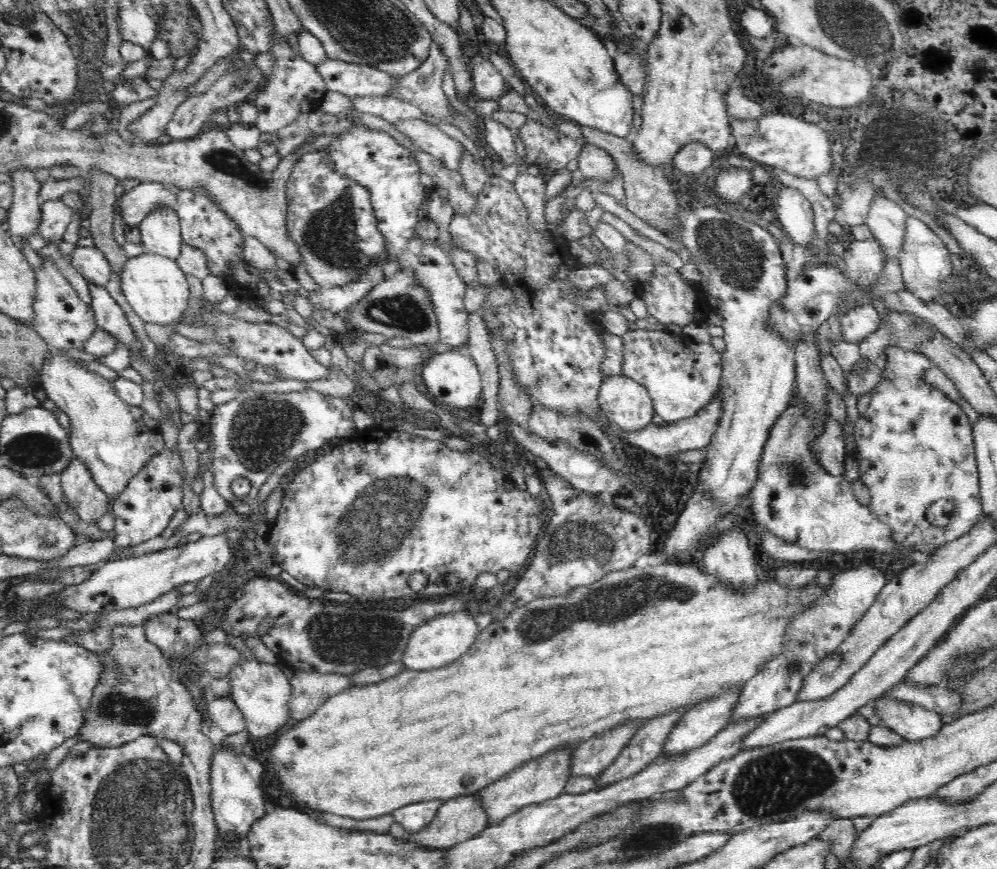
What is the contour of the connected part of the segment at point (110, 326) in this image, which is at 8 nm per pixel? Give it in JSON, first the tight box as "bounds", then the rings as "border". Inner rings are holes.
{"bounds":[86,280,135,353],"border":[[[89,280],[86,281],[92,297],[90,305],[93,307],[98,327],[120,337],[121,342],[134,353],[134,343],[132,342],[134,342],[135,335],[124,310],[110,296],[106,287],[94,284]]]}

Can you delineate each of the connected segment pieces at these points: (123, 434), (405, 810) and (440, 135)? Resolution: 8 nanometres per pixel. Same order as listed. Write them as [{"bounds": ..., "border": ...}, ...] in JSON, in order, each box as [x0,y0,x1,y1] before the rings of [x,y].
[{"bounds":[40,345,164,497],"border":[[[49,345],[46,348],[40,372],[42,388],[69,416],[73,454],[85,460],[98,486],[116,497],[130,478],[164,450],[162,429],[140,406],[122,400],[112,379],[88,370],[81,360],[56,350]]]},{"bounds":[394,800,445,834],"border":[[[441,800],[416,801],[415,804],[403,805],[394,813],[395,821],[402,824],[406,834],[421,831],[430,824],[445,804]]]},{"bounds":[396,118,467,172],"border":[[[424,118],[396,123],[396,127],[408,136],[418,148],[438,158],[448,171],[459,172],[467,150],[456,139],[449,137]]]}]

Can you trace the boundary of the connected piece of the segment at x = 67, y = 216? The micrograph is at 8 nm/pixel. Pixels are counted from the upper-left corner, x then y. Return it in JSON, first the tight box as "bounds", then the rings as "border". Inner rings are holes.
{"bounds":[39,198,75,244],"border":[[[61,198],[46,199],[42,203],[42,222],[39,232],[49,241],[59,244],[63,241],[66,226],[72,222],[75,208]]]}

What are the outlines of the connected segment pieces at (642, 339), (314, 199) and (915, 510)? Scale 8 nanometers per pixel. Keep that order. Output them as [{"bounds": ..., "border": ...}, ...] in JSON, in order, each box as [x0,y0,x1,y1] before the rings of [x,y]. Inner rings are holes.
[{"bounds":[621,330,723,421],"border":[[[629,330],[621,338],[625,344],[622,373],[645,385],[655,412],[664,421],[692,418],[721,394],[723,354],[712,347],[713,343],[696,342],[687,335],[673,335],[666,330]]]},{"bounds":[288,150,386,286],"border":[[[327,150],[307,152],[295,164],[288,182],[289,231],[305,253],[307,272],[321,286],[344,284],[370,262],[370,256],[378,254],[386,243],[385,236],[378,228],[378,221],[372,204],[372,194],[366,185],[354,180],[354,176],[337,168],[333,153]]]},{"bounds":[854,344,980,557],"border":[[[898,344],[889,348],[882,378],[874,384],[869,406],[863,414],[859,414],[854,426],[859,479],[870,491],[870,500],[866,505],[875,519],[888,529],[888,540],[891,541],[888,554],[894,554],[894,557],[908,556],[914,552],[932,556],[977,524],[976,518],[968,516],[968,502],[974,502],[976,492],[980,492],[973,427],[958,403],[924,380],[926,370],[933,366],[924,355],[912,348]],[[939,498],[951,500],[955,506],[953,516],[945,527],[932,525],[926,519],[926,508]]]}]

